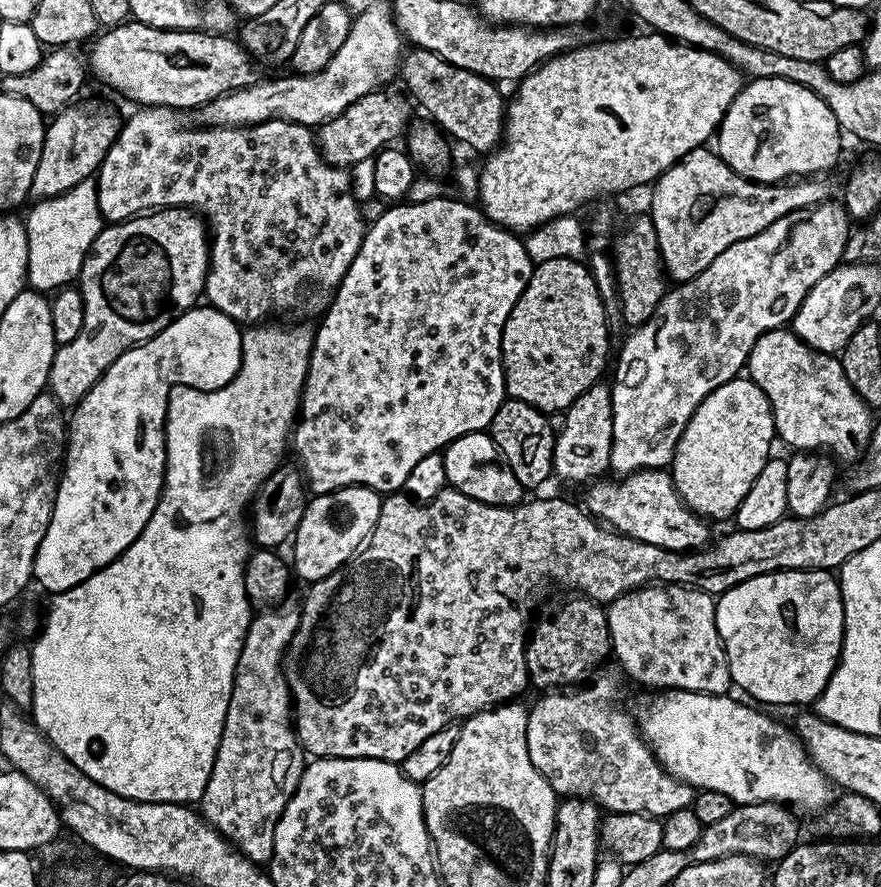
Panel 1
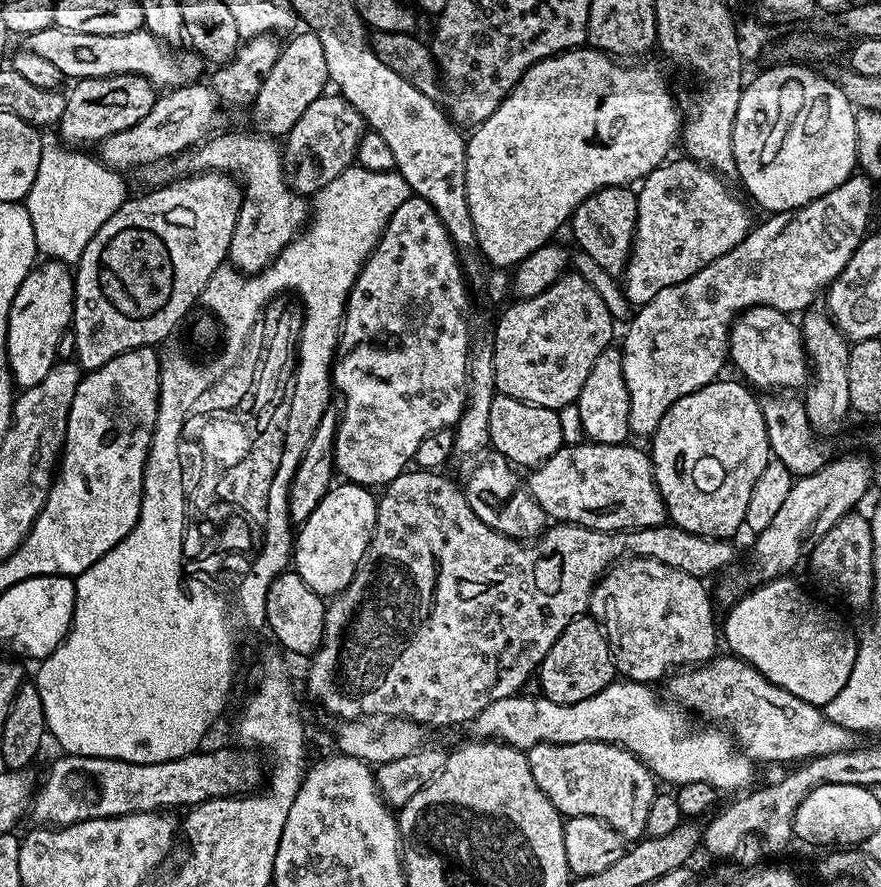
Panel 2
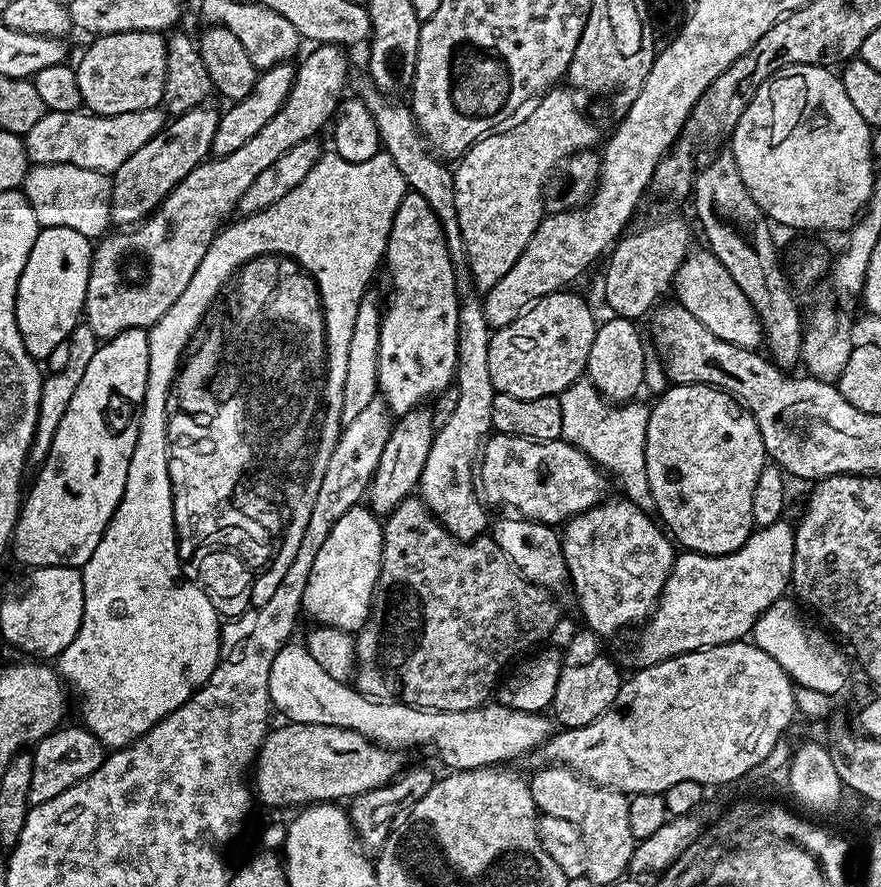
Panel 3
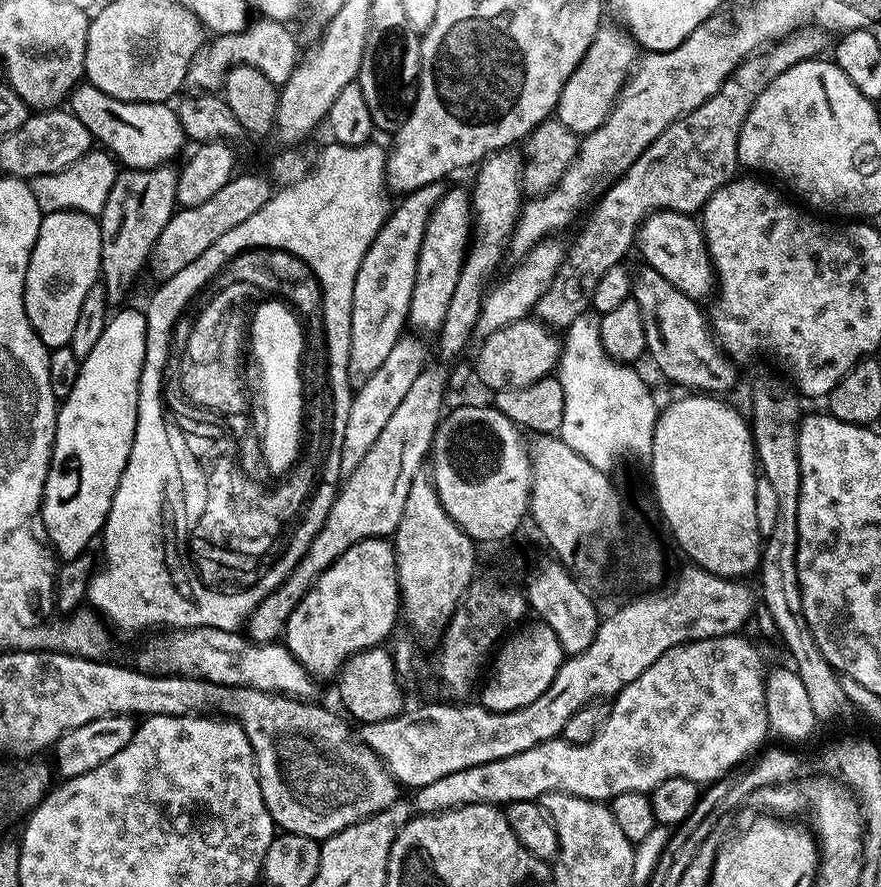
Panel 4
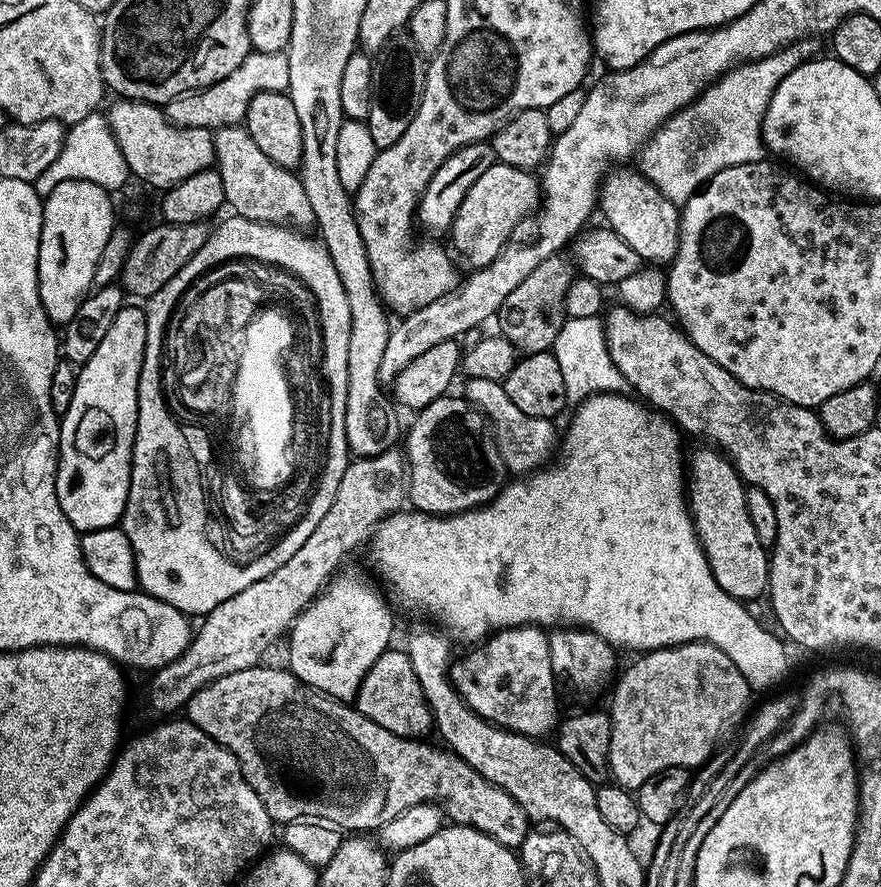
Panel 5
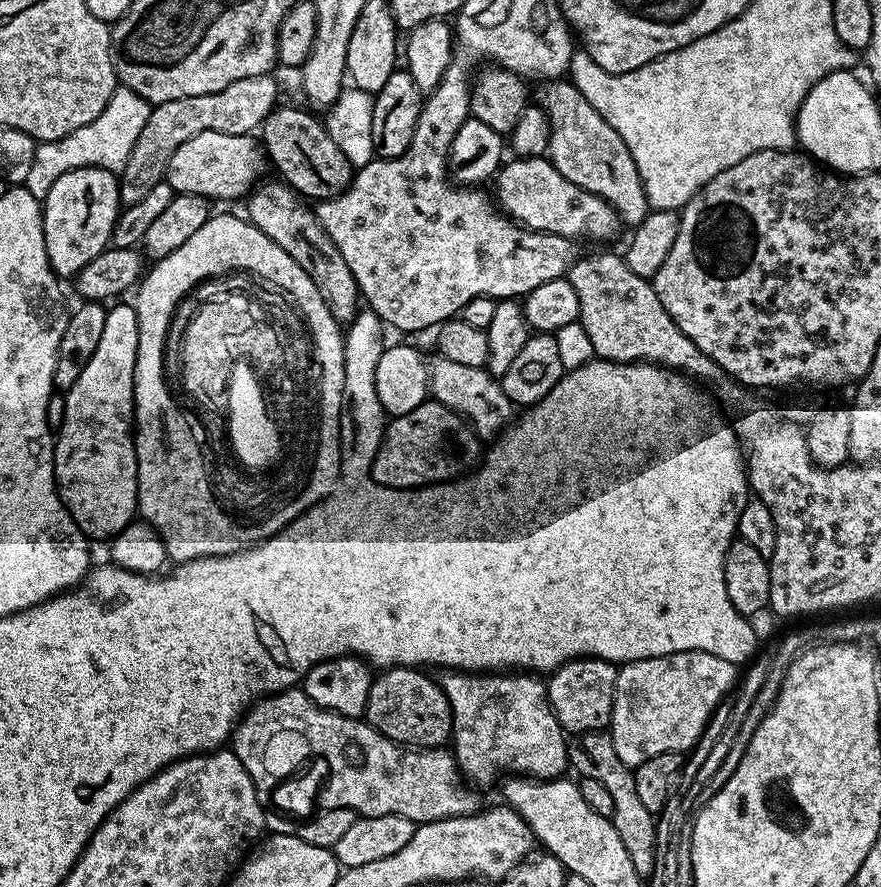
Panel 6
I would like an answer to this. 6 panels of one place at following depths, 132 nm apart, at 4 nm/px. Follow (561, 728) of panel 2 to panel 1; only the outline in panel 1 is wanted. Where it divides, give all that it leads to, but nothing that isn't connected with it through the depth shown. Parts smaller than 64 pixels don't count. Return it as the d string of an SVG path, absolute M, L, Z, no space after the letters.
M680 688L660 690L645 702L640 716L638 712L638 728L661 766L672 776L691 784L693 789L718 790L718 794L730 797L733 805L770 802L796 810L801 808L804 812L823 813L834 800L834 788L828 777L808 756L803 742L789 725L787 728L784 724L775 724L766 713L759 712L764 710L748 704L735 700L732 694L711 696L705 692L684 692Z

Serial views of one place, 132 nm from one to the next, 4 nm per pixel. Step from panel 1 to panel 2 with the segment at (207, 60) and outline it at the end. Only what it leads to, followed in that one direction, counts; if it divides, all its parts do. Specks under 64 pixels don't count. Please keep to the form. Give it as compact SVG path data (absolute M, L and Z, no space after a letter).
M55 26L46 30L34 30L23 37L23 51L38 54L54 66L58 66L61 77L75 82L86 78L102 78L118 74L134 74L146 78L160 90L180 88L201 79L200 71L206 68L205 61L195 52L185 50L179 55L169 49L146 30L130 34L77 34L74 30L62 30Z

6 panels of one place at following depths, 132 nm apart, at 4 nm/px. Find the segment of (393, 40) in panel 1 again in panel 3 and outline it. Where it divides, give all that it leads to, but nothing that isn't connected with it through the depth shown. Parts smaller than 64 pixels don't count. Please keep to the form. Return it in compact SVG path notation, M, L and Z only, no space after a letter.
M163 107L138 110L117 116L93 116L87 110L78 112L45 111L38 123L24 137L24 149L33 165L58 165L84 167L86 170L114 173L118 166L129 161L150 138L163 130L166 112Z

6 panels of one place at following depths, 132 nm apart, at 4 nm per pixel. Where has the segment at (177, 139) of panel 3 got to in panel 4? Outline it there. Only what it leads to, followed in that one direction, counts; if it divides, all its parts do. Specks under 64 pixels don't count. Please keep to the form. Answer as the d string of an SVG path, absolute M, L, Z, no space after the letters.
M161 166L159 168L124 168L117 171L110 194L98 215L100 233L102 234L102 258L100 259L100 274L109 305L116 306L128 296L128 291L140 276L140 271L148 268L148 260L152 256L154 246L158 242L158 234L166 230L166 222L177 210L176 191L178 190L178 172L175 167Z

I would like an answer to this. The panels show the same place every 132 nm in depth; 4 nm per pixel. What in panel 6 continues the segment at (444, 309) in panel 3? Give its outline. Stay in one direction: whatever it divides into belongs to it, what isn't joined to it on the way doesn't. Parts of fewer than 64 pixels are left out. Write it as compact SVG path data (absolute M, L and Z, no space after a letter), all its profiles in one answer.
M525 156L510 160L494 177L495 199L504 215L515 223L531 228L534 232L553 232L569 238L593 236L596 240L610 239L616 228L621 227L620 217L606 201L562 178L551 160L544 156Z

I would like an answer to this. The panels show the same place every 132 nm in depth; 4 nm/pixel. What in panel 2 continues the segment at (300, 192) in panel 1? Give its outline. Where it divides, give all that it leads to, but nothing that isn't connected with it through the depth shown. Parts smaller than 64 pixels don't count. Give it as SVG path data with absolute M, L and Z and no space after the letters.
M247 131L213 135L179 156L145 167L142 174L148 186L163 186L197 172L226 172L235 178L244 197L234 226L228 260L231 267L245 274L255 274L264 271L283 253L284 247L300 235L310 219L310 204L288 185L281 145L273 137Z

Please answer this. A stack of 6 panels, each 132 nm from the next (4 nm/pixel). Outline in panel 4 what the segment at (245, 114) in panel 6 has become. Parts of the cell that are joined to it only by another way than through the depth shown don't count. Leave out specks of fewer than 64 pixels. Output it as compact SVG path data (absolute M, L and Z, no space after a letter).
M260 18L257 21L257 24L256 21L249 23L241 32L217 35L213 39L216 40L213 44L211 41L201 48L200 53L193 58L192 64L188 67L186 84L193 93L216 92L223 89L226 74L235 64L245 64L254 66L254 70L262 70L262 74L266 74L266 78L270 78L270 82L277 86L283 86L288 81L298 63L296 40L292 37L291 27L276 20Z

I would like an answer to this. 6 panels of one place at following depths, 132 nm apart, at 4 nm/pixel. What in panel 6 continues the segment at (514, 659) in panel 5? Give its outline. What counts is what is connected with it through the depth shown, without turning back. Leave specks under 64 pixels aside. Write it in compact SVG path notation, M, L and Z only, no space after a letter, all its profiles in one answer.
M451 670L443 673L444 677L439 677L440 688L446 694L450 702L452 711L452 735L450 737L450 751L456 758L456 767L460 769L461 777L469 785L492 784L496 780L499 772L503 774L512 773L518 776L526 776L533 780L554 780L565 775L564 768L569 767L568 762L568 740L564 728L558 722L558 718L552 713L552 708L548 705L548 689L545 681L536 674L505 674L503 672L482 672L479 674L461 674Z

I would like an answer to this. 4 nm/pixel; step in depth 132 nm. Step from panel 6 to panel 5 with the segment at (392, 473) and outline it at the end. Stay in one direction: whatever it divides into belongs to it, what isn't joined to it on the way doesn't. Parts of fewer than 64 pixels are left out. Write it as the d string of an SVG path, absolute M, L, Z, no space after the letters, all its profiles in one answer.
M452 395L439 396L413 415L416 417L408 428L408 441L402 446L403 455L406 457L407 503L415 511L429 512L431 516L452 516L456 512L468 512L471 508L478 508L497 496L506 483L504 459L493 425L467 399Z

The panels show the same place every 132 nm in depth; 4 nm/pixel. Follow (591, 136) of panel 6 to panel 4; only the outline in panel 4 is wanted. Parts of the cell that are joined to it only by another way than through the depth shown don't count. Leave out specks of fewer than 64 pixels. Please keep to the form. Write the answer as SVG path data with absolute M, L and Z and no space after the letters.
M651 212L640 225L638 233L638 252L644 255L643 263L649 268L658 270L670 286L682 290L682 294L689 296L691 300L703 301L703 296L711 297L716 284L716 270L712 266L712 256L708 252L708 243L704 241L704 233L695 215L686 212Z

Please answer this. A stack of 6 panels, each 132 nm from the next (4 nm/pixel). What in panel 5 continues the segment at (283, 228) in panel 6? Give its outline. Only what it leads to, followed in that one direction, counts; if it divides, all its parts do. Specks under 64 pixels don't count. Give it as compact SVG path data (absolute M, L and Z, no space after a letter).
M231 124L215 129L212 151L214 167L222 178L224 199L235 215L263 224L283 224L297 230L313 227L314 210L310 210L310 201L306 199L306 190L302 190L299 175L293 169L278 166L278 162L270 162L254 138L250 138L247 128Z

